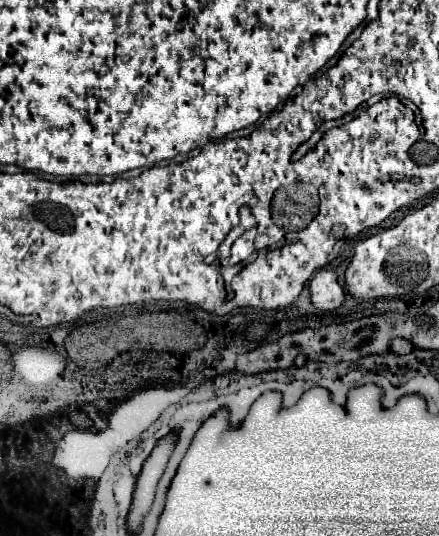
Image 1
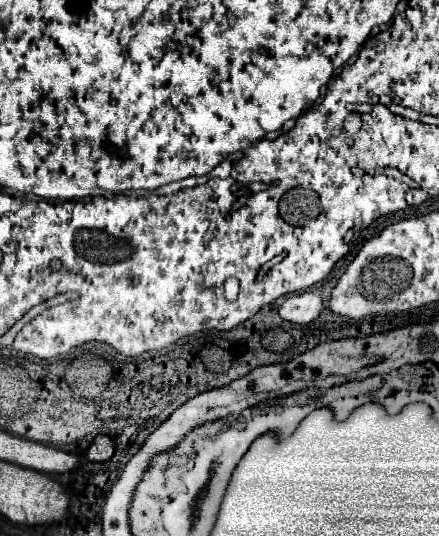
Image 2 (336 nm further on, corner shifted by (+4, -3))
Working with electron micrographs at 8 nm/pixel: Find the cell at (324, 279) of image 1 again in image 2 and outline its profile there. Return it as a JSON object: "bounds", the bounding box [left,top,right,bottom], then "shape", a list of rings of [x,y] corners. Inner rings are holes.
{"bounds":[280,292,322,324],"shape":[[[302,292],[286,298],[280,306],[280,316],[292,324],[308,324],[316,320],[322,312],[322,298],[316,292]]]}

